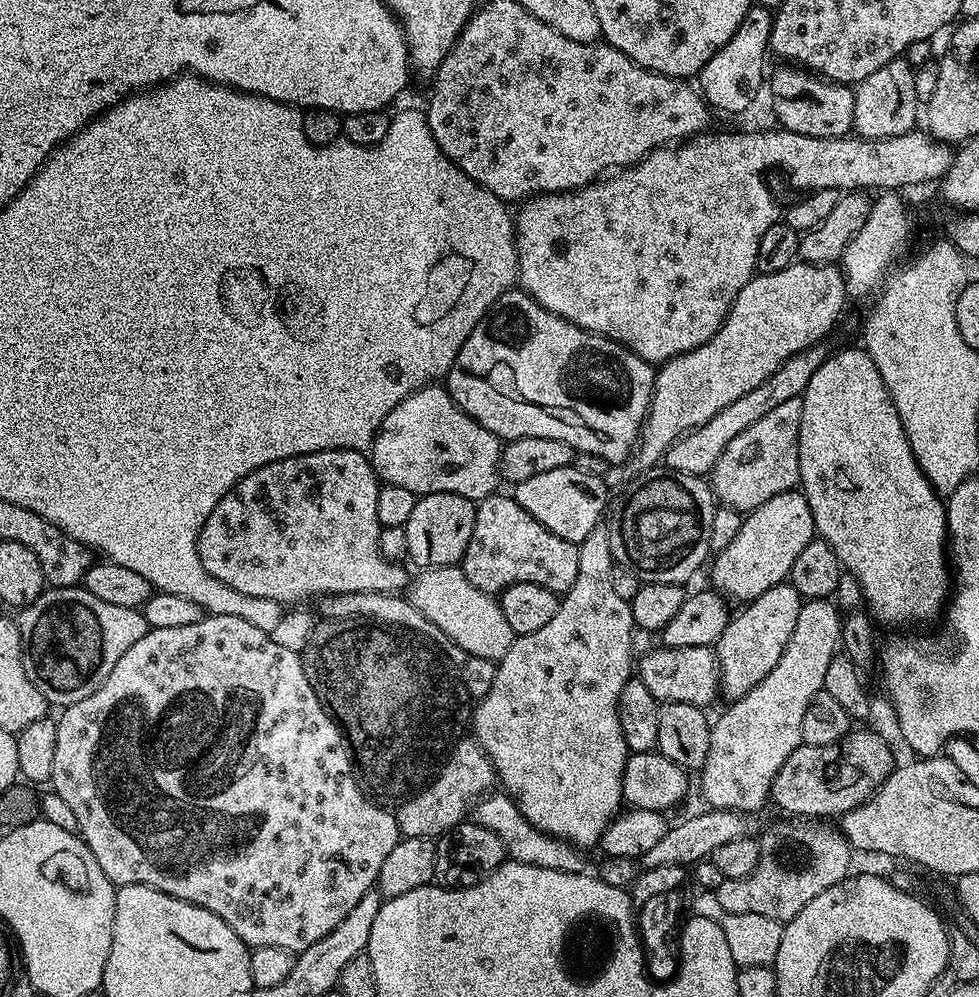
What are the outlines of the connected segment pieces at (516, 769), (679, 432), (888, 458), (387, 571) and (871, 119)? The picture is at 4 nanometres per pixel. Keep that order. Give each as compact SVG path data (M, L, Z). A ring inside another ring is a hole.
M602 522L594 530L590 530L590 534L586 534L586 538L578 546L578 578L574 578L574 586L563 593L558 614L554 614L554 618L550 618L550 622L546 622L542 630L534 630L534 634L516 636L513 639L504 657L496 664L494 686L490 686L486 695L479 697L477 704L480 705L477 708L475 705L470 712L471 735L480 743L480 749L490 758L499 787L518 806L518 810L522 810L522 814L534 827L542 830L547 836L564 840L581 850L595 849L604 831L621 811L624 800L622 788L624 767L630 755L626 742L622 738L622 722L618 722L618 698L622 694L622 686L626 686L626 682L634 676L634 656L632 660L634 625L631 603L618 598L618 593L610 582L613 567L608 524Z
M797 262L774 274L761 272L753 276L750 282L746 282L746 286L742 286L732 309L728 311L728 317L716 331L714 338L710 338L710 342L659 365L656 385L652 391L652 406L644 419L634 453L637 466L648 468L644 470L655 469L675 440L679 440L693 428L700 428L710 422L710 418L714 418L718 410L730 406L730 402L738 402L742 394L750 394L750 390L762 386L762 382L766 382L766 378L770 378L770 374L774 374L774 370L781 368L794 354L817 347L821 343L820 339L839 322L844 299L848 296L847 287L849 288L846 277L836 264Z
M860 346L825 355L802 399L799 487L810 502L819 539L831 546L843 571L860 583L863 603L877 621L904 624L907 620L932 620L939 612L941 615L950 596L946 504L924 477L910 450L900 415L882 382L882 374L878 374L878 366Z
M322 450L321 452L311 452L310 454L298 454L294 458L282 458L278 462L270 462L242 478L230 489L210 510L210 518L200 531L198 538L198 554L202 566L208 571L208 575L223 584L226 588L232 588L238 594L246 594L254 598L274 598L274 602L285 606L292 606L292 592L308 592L312 595L312 590L371 590L372 592L392 592L399 593L407 589L410 584L410 575L400 562L387 560L380 553L380 523L378 522L378 494L382 484L376 475L376 469L372 466L372 461L364 452L354 450Z
M897 58L886 62L882 70L874 70L870 78L855 85L854 122L855 135L863 140L885 140L898 138L902 134L913 131L916 124L916 107L918 101L914 94L914 78L916 73L907 59Z

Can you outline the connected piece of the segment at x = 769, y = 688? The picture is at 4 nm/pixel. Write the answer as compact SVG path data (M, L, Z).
M831 599L804 600L798 610L798 626L794 626L794 634L790 634L790 642L778 658L778 666L751 688L741 700L733 700L728 709L720 717L711 721L710 754L706 754L700 776L700 788L704 791L705 805L725 812L759 813L760 807L769 803L772 795L772 783L782 770L782 762L794 754L804 743L802 738L802 718L806 718L806 710L812 699L823 692L826 682L826 670L830 670L830 662L841 647L842 612Z

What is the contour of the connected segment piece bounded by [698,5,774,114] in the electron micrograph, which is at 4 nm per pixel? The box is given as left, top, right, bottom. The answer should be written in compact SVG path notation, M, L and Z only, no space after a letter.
M753 5L748 9L746 18L742 20L742 24L738 26L738 30L735 31L734 37L730 42L718 50L714 57L710 58L703 70L700 71L698 77L698 88L705 98L705 103L709 107L726 112L728 114L738 114L746 111L756 100L761 88L762 82L766 80L766 72L764 76L764 66L766 64L766 58L768 59L768 44L769 36L772 33L772 17L773 11L768 8L758 7Z

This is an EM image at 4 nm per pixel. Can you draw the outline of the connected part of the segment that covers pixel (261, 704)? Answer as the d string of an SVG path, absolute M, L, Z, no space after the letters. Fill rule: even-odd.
M208 614L203 620L194 622L191 626L149 630L142 638L138 638L138 642L134 642L134 646L130 646L130 650L126 650L126 654L122 654L122 658L118 658L114 670L110 670L110 678L106 678L106 682L102 682L102 686L98 686L98 690L94 690L94 694L90 694L90 698L82 698L82 702L67 705L61 712L64 713L56 720L58 747L54 749L54 774L50 781L50 788L70 805L70 810L74 810L80 827L78 835L81 840L86 842L86 846L94 854L94 858L98 858L98 866L102 866L106 878L110 878L117 886L145 884L151 888L162 890L179 900L202 906L206 910L218 914L218 918L222 918L222 922L226 922L226 926L230 926L230 930L234 930L234 934L238 934L238 938L242 938L242 942L247 944L249 949L278 946L287 952L299 954L305 952L310 946L314 946L314 942L326 938L326 934L330 934L334 930L334 926L338 926L338 922L342 922L342 918L346 918L346 914L350 914L350 910L354 910L354 906L358 906L358 902L362 902L362 894L373 891L378 878L378 870L382 870L382 862L386 862L386 854L390 854L390 850L394 850L394 846L402 838L395 815L387 807L373 802L362 791L354 775L354 761L344 733L340 731L339 724L318 702L304 673L304 663L300 661L300 653L286 650L286 646L278 646L278 642L274 642L269 633L250 626L250 622L242 622L242 618Z

